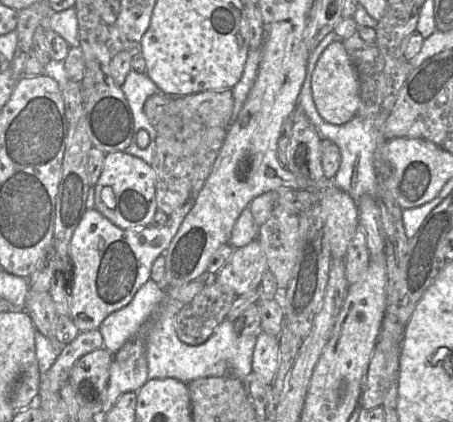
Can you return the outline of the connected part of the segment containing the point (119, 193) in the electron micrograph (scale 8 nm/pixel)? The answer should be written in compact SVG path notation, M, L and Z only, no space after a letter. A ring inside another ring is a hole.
M126 152L106 154L101 175L94 186L94 199L95 209L111 223L122 229L150 226L154 214L158 210L155 173L151 165ZM103 187L110 187L114 192L115 201L113 208L106 206L101 198Z

